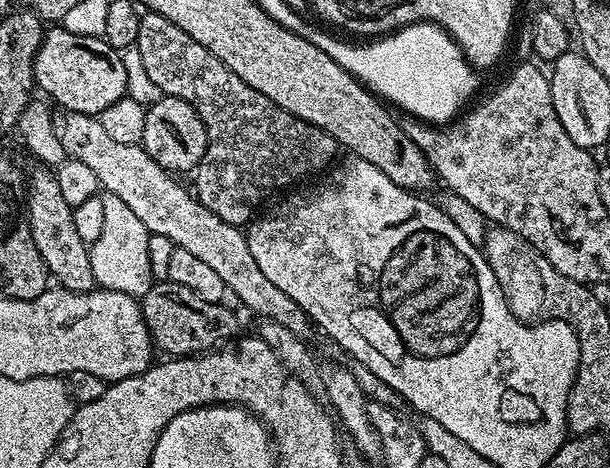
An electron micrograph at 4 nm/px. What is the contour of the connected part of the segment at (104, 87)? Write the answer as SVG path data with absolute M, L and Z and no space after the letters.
M62 24L51 25L43 33L34 58L34 80L37 89L42 89L55 107L63 106L63 111L71 114L97 116L108 104L116 104L116 100L127 97L121 53L110 47L103 37L77 35Z

